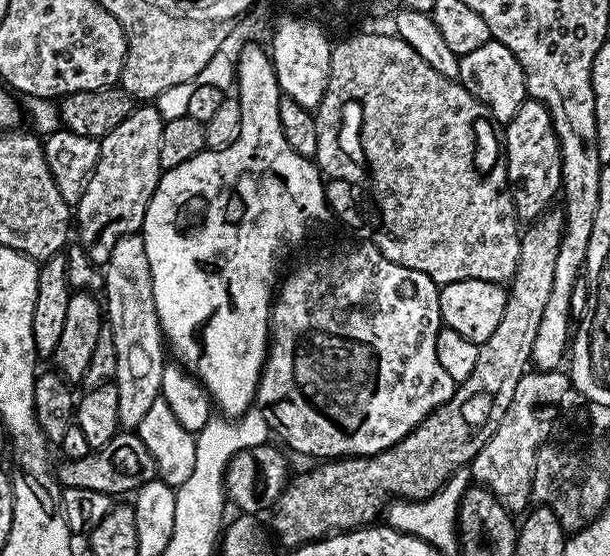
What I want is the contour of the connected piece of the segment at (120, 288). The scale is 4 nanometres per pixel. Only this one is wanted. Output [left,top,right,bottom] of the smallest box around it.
[104,234,164,429]

